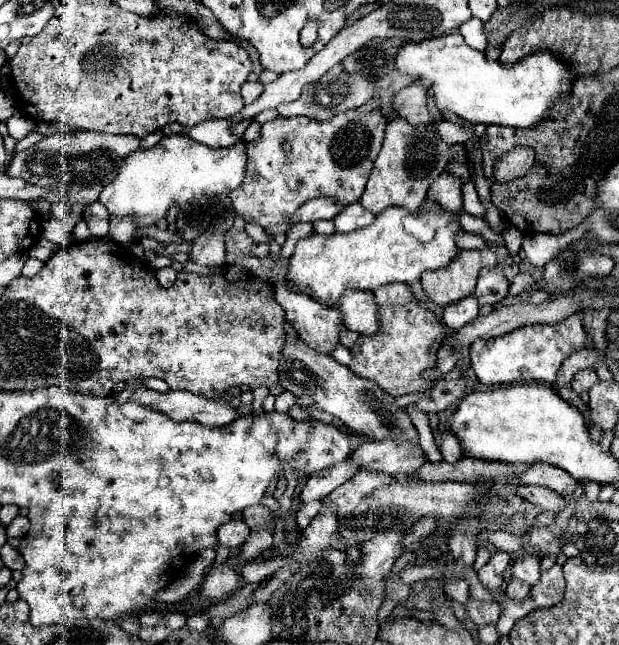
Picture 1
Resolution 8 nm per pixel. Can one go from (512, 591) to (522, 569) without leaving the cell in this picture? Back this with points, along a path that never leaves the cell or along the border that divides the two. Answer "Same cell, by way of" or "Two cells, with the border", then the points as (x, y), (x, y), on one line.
Two cells, with the border (511, 575), (513, 577), (516, 577), (517, 579), (520, 579), (521, 581), (523, 581), (523, 583), (532, 586)

